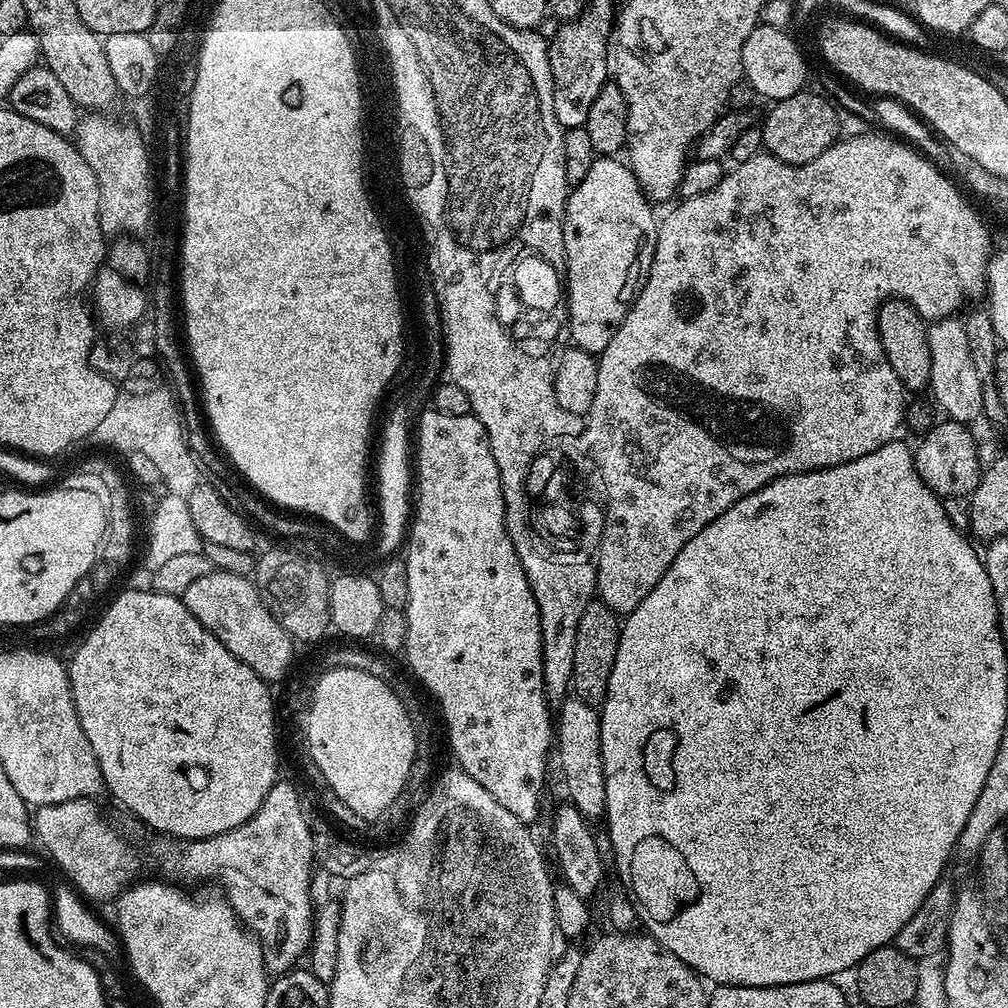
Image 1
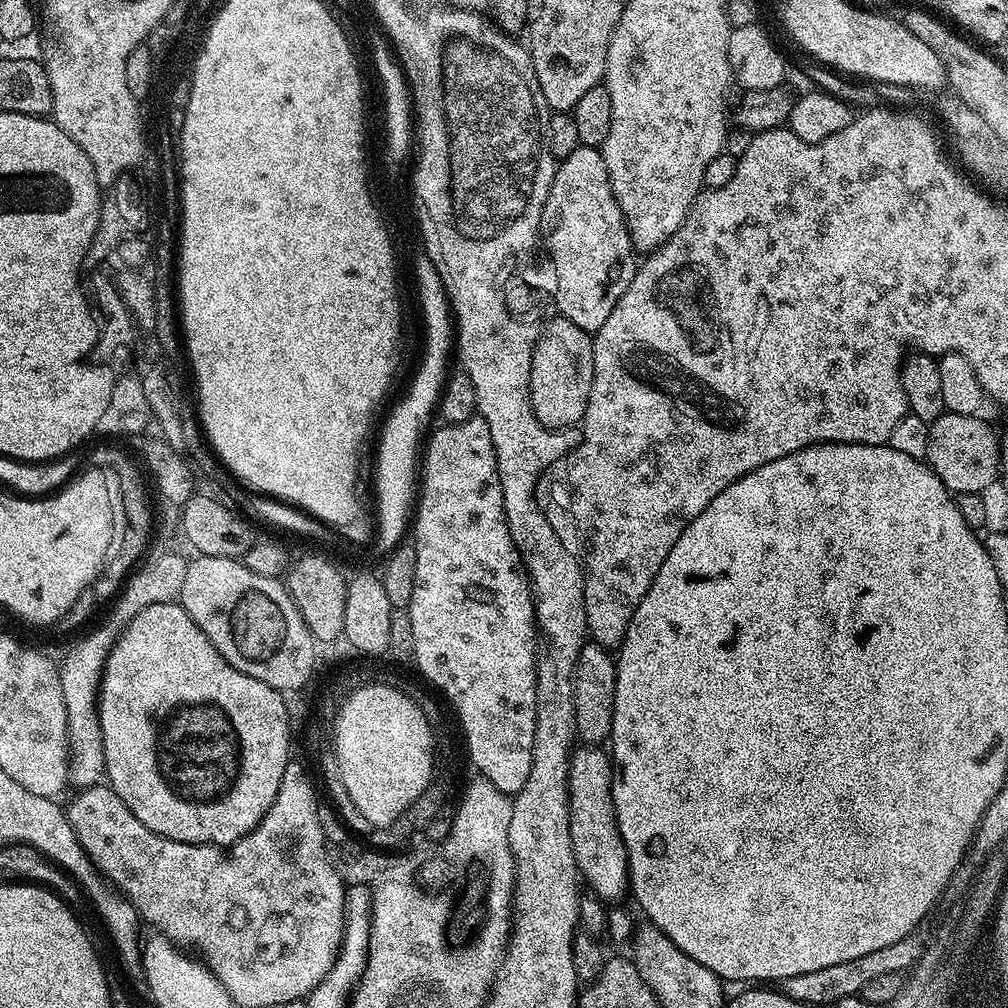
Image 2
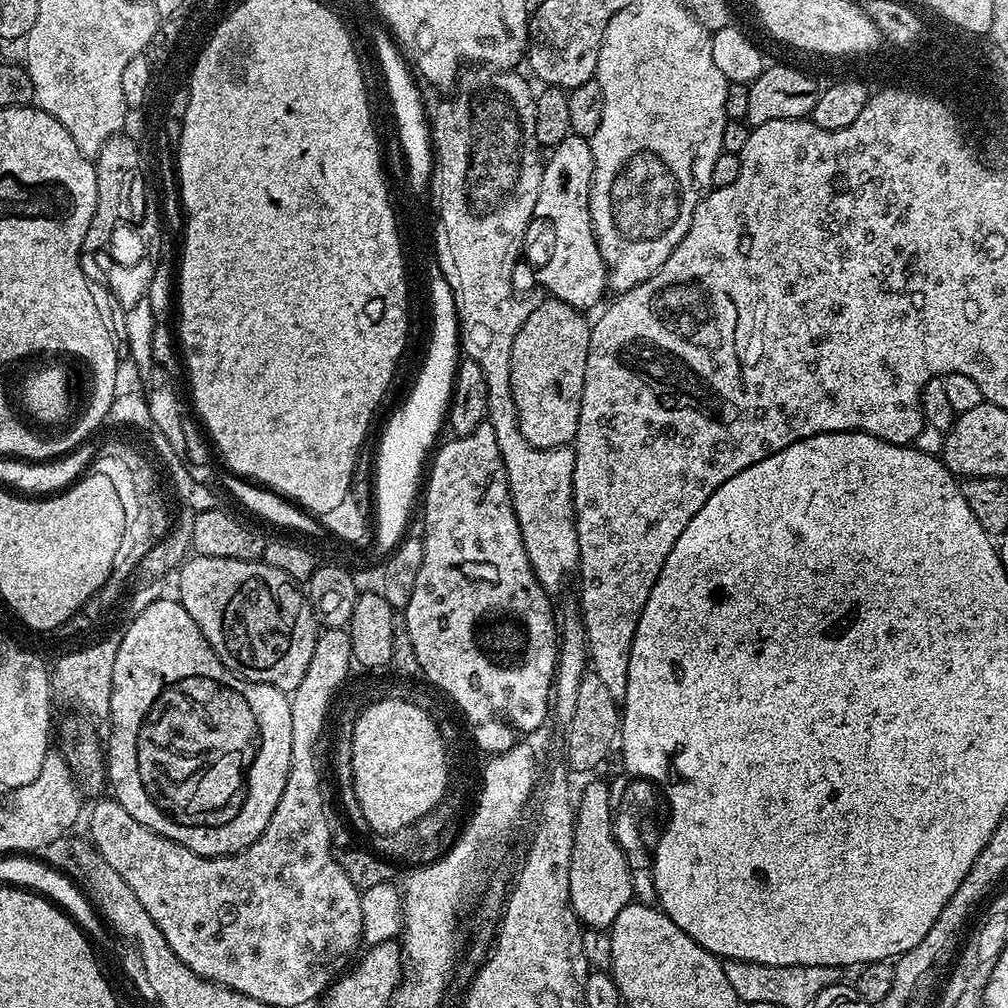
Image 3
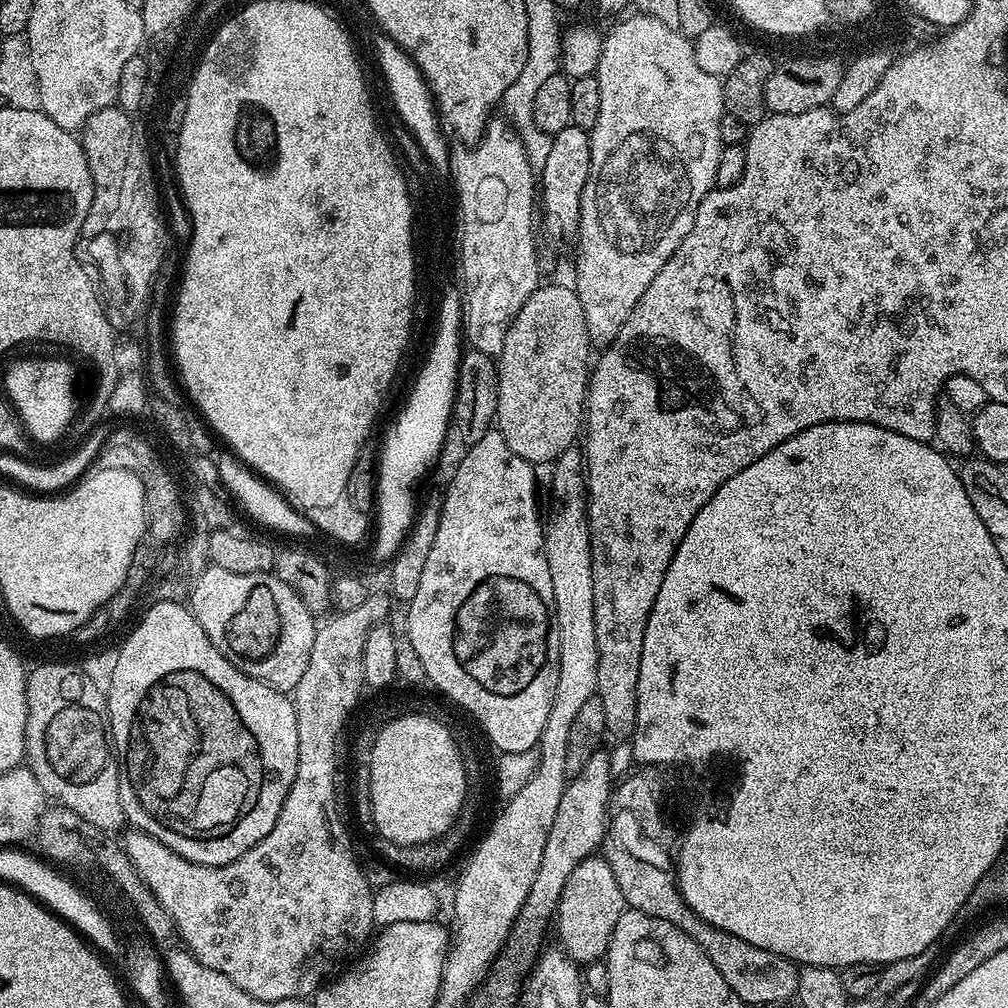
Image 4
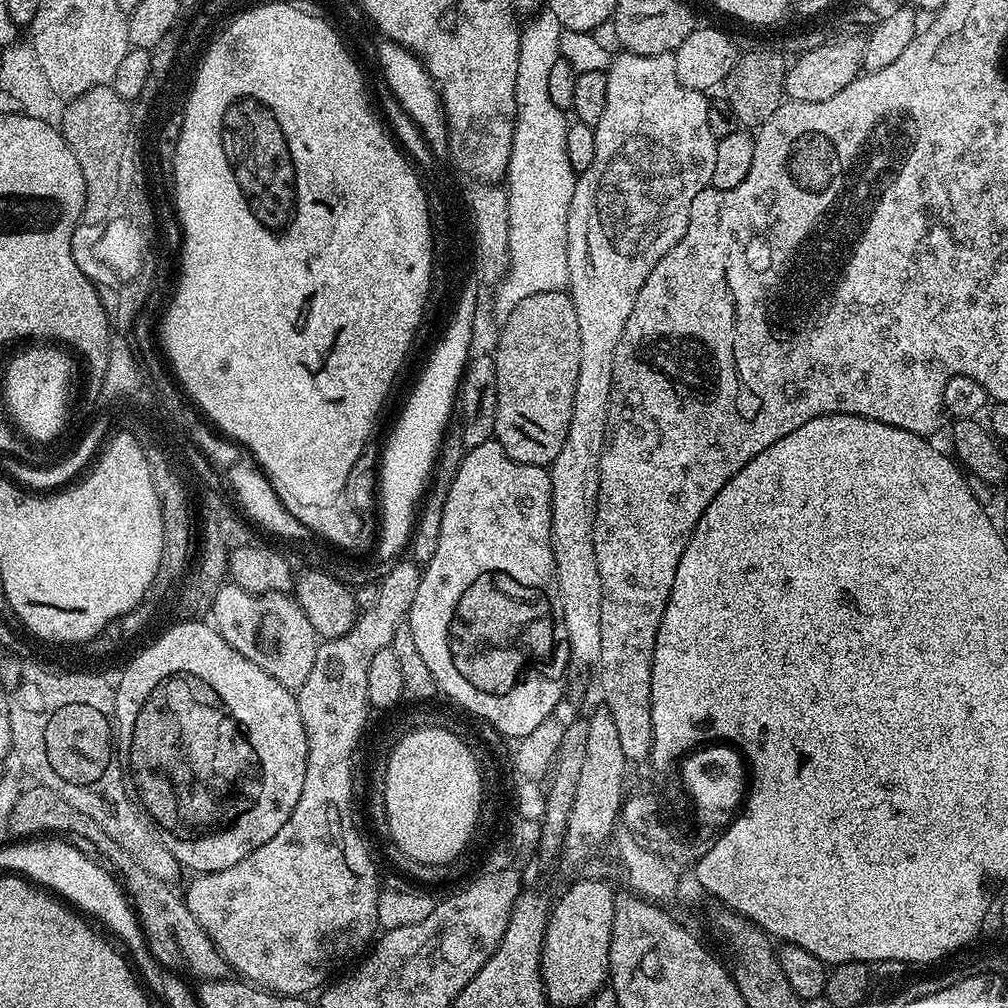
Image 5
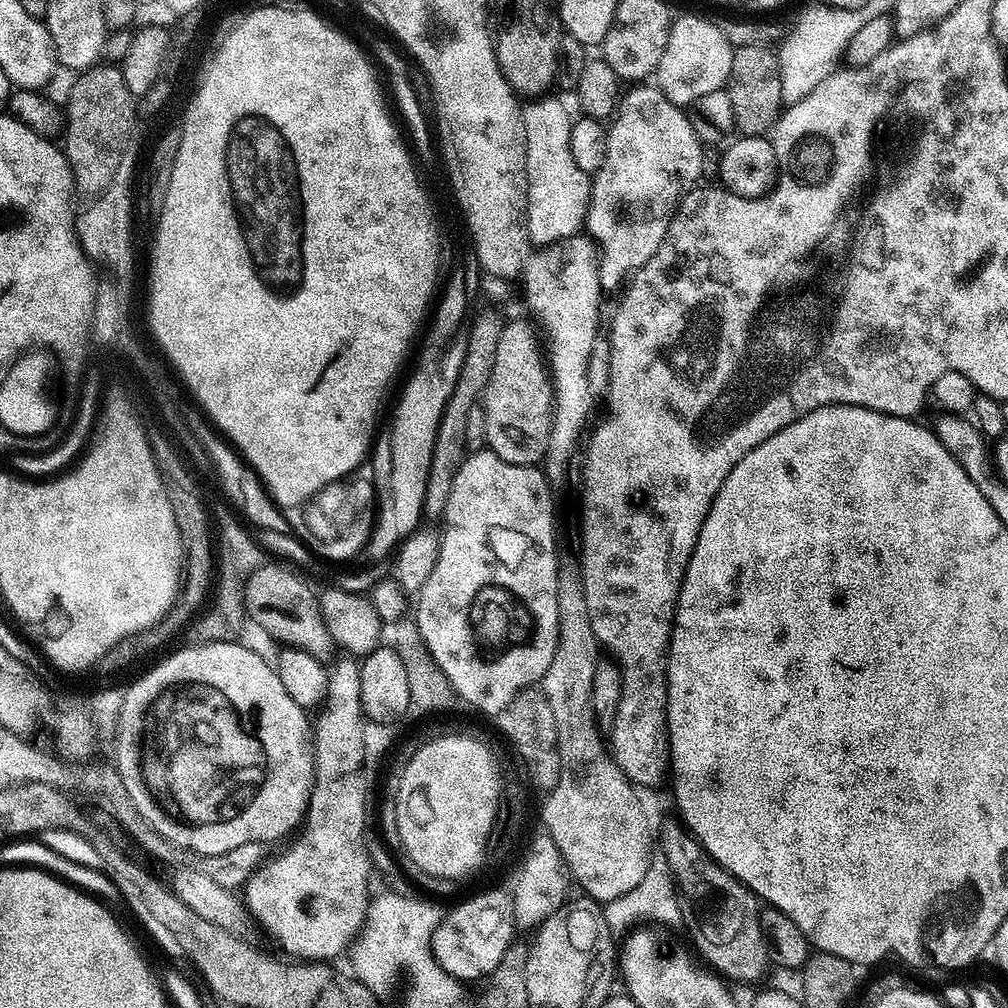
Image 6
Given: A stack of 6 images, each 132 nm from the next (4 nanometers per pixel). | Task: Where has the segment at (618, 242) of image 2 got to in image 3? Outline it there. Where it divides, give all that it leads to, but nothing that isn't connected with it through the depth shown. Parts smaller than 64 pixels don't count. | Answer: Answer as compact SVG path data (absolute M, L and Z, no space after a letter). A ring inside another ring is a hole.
M569 134L565 140L557 144L547 153L542 174L542 190L538 190L538 202L534 206L533 219L552 220L552 253L548 261L538 268L538 283L549 297L562 300L581 310L589 310L600 299L608 288L608 265L598 250L596 232L592 228L592 219L588 203L592 189L592 175L594 174L594 158L591 143L585 137Z

